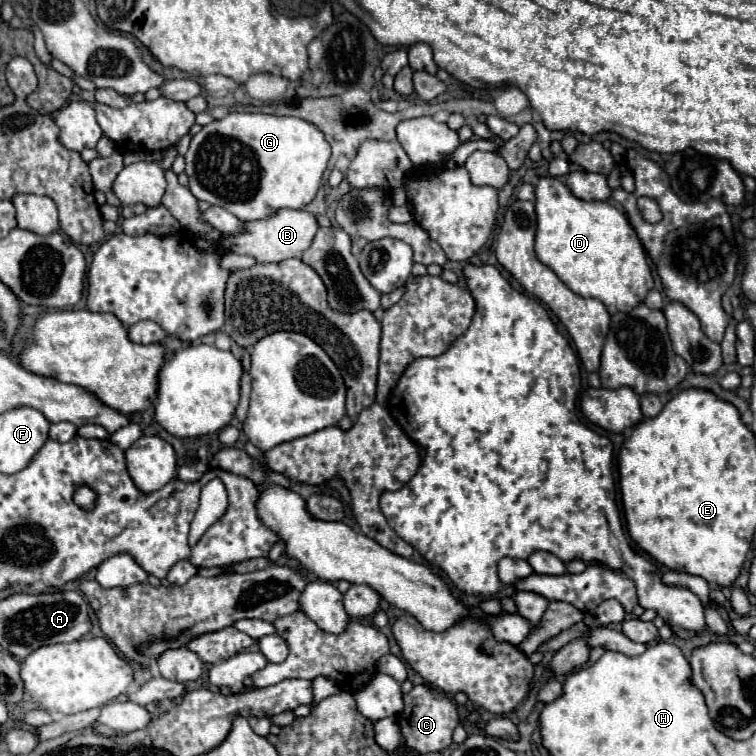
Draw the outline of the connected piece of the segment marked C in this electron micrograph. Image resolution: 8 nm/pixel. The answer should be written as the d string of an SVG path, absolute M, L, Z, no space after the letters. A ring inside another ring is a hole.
M414 686L412 692L404 694L404 712L398 716L398 726L410 748L418 752L440 752L452 744L452 732L460 724L456 706L450 698L430 686Z

